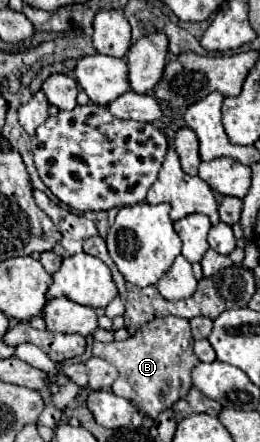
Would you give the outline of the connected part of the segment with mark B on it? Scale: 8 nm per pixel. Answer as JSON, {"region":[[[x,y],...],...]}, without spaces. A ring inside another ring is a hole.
{"region":[[[167,316],[157,318],[139,328],[125,342],[93,342],[93,356],[109,360],[119,376],[113,384],[113,394],[127,398],[139,406],[139,410],[151,418],[159,414],[159,410],[173,406],[177,400],[187,396],[191,390],[191,370],[199,364],[193,352],[193,334],[187,318]]]}

